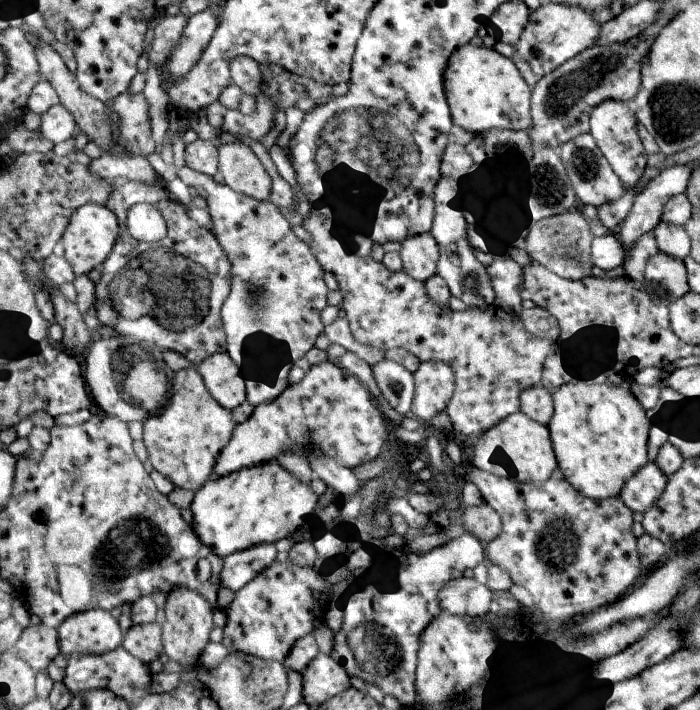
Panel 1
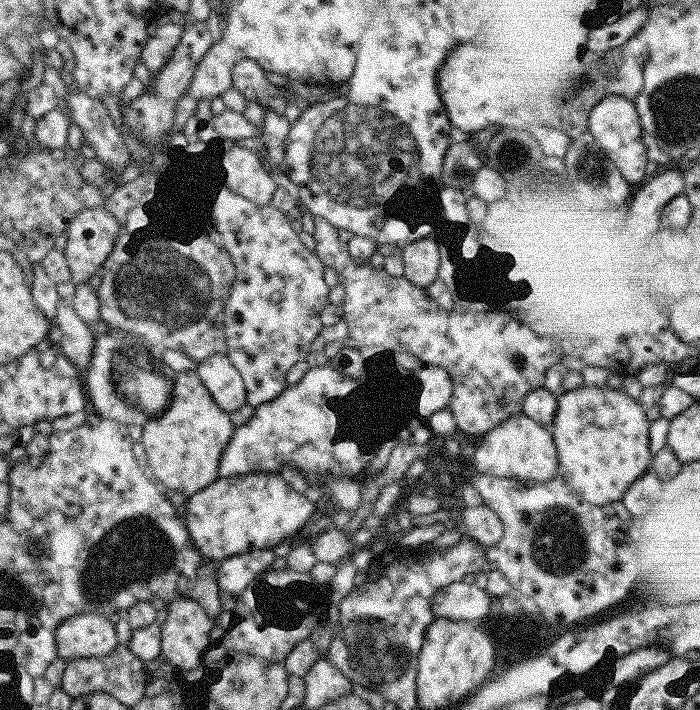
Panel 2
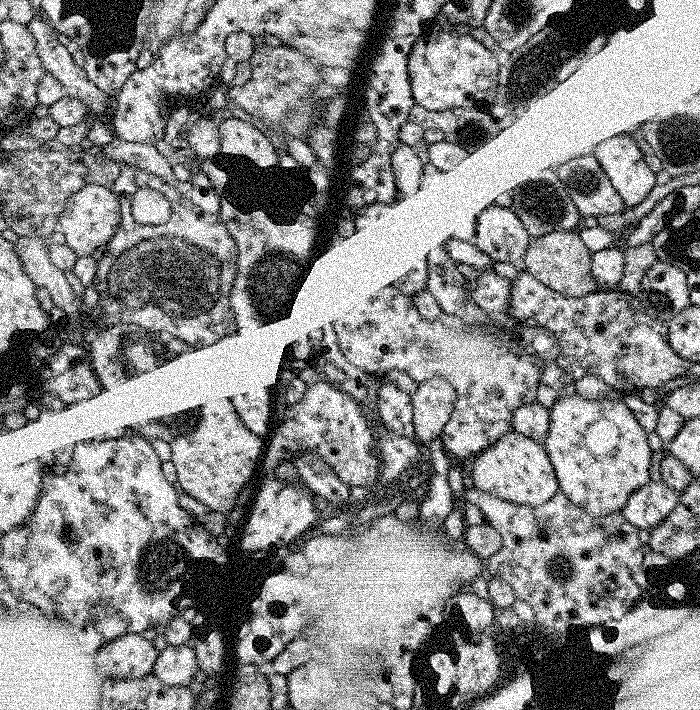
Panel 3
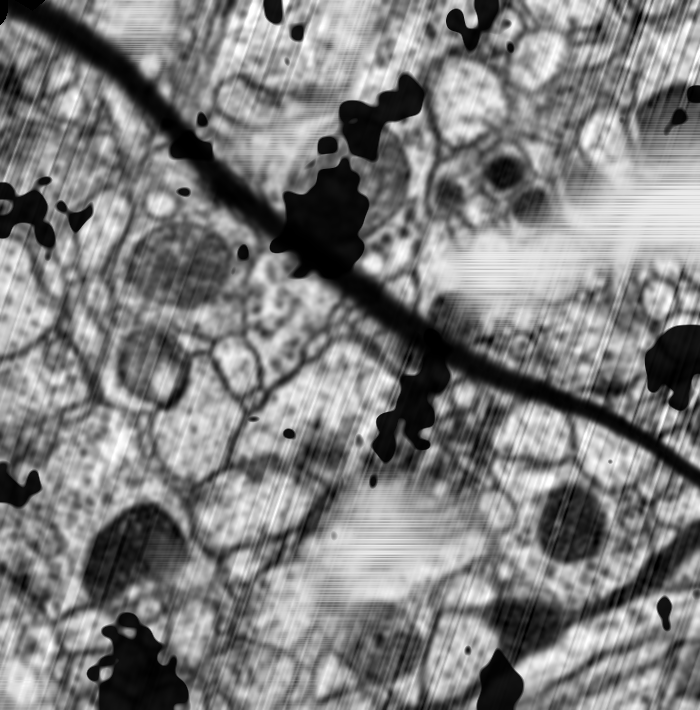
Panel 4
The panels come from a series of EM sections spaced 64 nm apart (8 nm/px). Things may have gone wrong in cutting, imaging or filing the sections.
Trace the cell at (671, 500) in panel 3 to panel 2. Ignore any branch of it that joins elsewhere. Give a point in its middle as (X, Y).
(646, 494)

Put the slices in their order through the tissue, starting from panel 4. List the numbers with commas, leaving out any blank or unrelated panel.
4, 2, 1, 3

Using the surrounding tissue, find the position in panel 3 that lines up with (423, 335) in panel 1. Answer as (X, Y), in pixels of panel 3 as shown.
(419, 357)

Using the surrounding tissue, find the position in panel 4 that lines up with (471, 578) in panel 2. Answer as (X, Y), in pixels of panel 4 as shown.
(481, 563)

